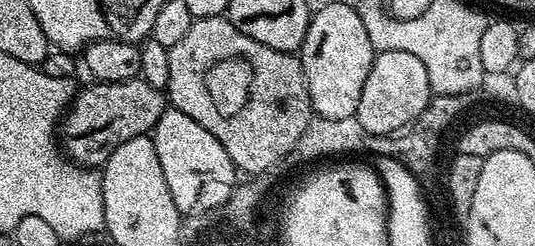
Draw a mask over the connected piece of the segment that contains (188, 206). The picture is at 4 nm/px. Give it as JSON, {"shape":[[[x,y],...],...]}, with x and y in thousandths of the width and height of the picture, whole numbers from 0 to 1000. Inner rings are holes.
{"shape":[[[314,435],[280,553],[288,614],[295,614],[295,663],[303,663],[303,711],[310,711],[310,760],[318,760],[318,809],[325,809],[325,841],[338,874],[379,874],[424,825],[441,756],[445,691],[422,630],[422,598],[385,516],[363,500],[355,467]]]}

